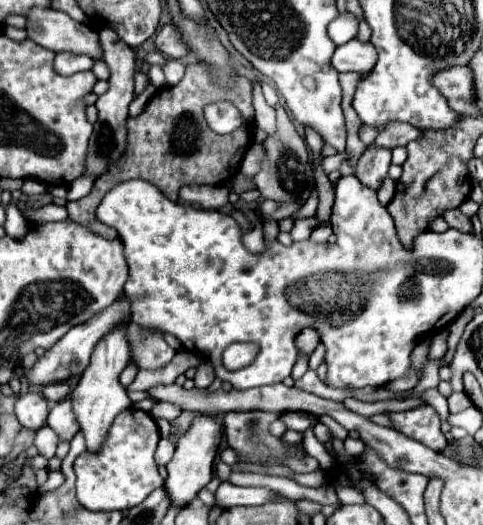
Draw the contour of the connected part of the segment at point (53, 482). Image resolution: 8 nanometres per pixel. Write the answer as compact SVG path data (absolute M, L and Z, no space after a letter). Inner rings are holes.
M50 471L48 479L45 484L40 488L42 492L53 491L64 482L64 476L61 471Z

